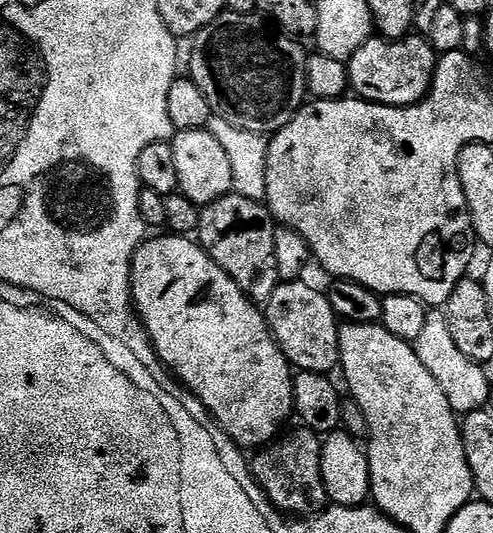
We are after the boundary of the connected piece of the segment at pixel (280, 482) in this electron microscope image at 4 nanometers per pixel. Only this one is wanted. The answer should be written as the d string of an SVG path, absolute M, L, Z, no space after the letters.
M298 428L288 438L278 440L262 447L250 459L251 477L259 486L262 497L268 498L274 509L287 516L315 516L328 505L325 484L321 480L320 435L306 428Z

